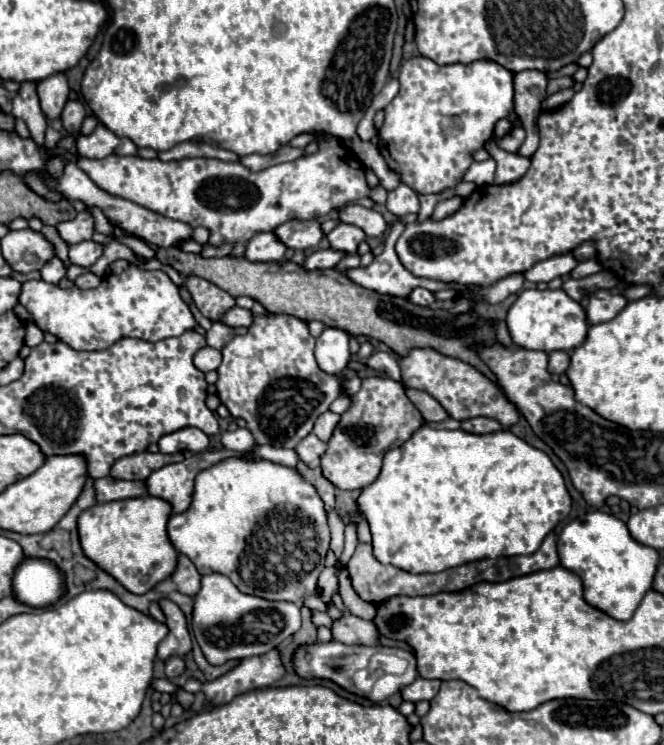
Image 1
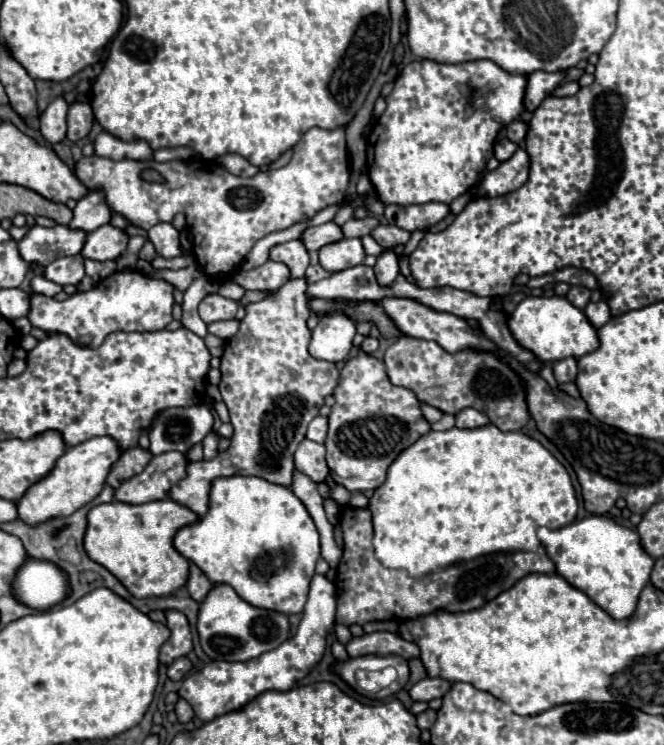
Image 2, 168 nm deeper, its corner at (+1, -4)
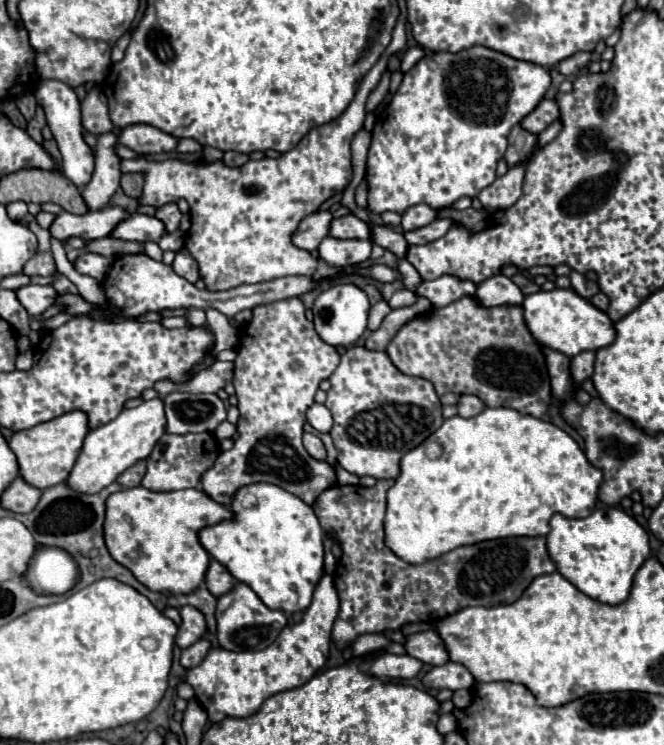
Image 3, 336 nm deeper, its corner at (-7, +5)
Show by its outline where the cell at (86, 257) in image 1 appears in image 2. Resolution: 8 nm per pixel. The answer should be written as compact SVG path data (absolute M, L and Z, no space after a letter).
M105 224L99 230L87 234L81 256L85 260L97 260L97 262L115 260L125 252L125 246L127 246L127 234L119 228L113 228L111 224Z

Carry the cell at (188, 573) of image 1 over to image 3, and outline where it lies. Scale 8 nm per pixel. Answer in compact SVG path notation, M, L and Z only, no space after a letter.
M213 559L209 565L209 571L207 571L207 577L205 577L205 585L215 597L221 597L223 593L229 593L233 589L235 579L219 561Z

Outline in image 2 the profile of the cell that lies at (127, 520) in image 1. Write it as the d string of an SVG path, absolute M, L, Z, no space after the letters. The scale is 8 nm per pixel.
M155 500L147 504L125 504L125 502L109 502L99 504L89 510L87 514L87 534L83 540L83 546L87 550L87 556L101 566L105 566L119 582L135 596L135 598L151 598L151 596L169 596L187 582L189 574L189 562L173 548L173 536L181 526L197 522L197 514L187 510L185 506L173 502L173 500Z

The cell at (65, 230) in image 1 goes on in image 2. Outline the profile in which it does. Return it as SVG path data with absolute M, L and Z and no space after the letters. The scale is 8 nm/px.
M89 190L89 194L85 198L81 198L75 206L75 216L69 224L71 230L83 230L83 232L91 232L97 230L99 226L107 224L111 218L111 210L105 202L103 192L97 190Z

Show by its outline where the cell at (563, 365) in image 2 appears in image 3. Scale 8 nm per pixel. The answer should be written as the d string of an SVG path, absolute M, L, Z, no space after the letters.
M583 351L571 359L571 375L577 383L589 379L593 375L593 365L595 365L595 353L593 351Z

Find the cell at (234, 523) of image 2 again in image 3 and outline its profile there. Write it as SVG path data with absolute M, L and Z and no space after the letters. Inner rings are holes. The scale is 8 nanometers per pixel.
M255 483L255 485L239 489L237 495L233 497L231 511L235 513L231 521L221 521L213 527L205 527L199 533L201 545L209 551L211 557L215 557L221 565L225 565L237 581L249 585L267 607L281 609L283 613L305 611L307 605L311 603L315 585L319 583L319 577L323 575L323 553L325 553L323 551L323 529L319 525L315 511L307 503L303 503L299 497L269 483ZM247 493L255 497L253 507L243 507L241 499Z

